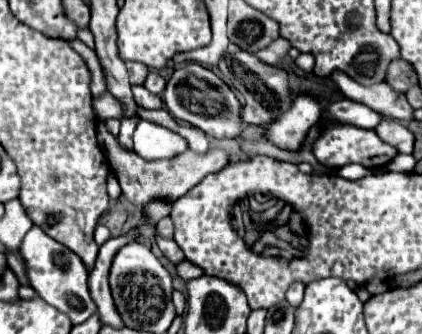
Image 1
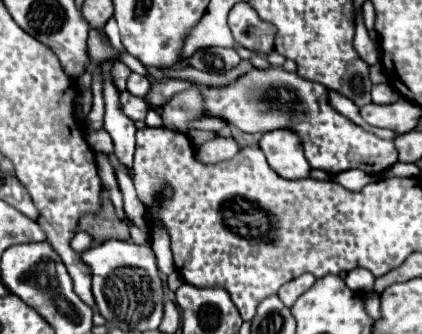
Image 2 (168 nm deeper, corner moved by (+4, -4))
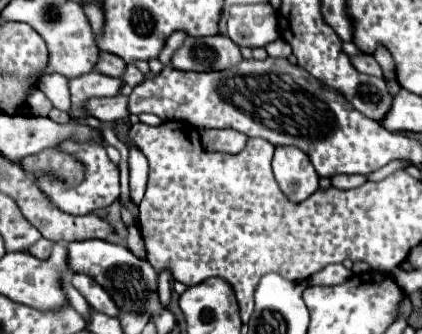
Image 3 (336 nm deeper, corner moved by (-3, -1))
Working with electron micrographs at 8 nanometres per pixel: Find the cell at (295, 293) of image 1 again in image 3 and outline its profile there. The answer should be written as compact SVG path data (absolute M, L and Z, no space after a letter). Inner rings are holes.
M327 265L319 273L315 273L315 277L309 277L307 283L309 285L339 285L339 283L347 281L351 275L353 273L349 269L345 269L343 265Z

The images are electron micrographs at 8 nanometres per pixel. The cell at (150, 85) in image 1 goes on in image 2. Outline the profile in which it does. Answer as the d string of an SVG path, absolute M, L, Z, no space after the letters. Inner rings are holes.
M132 74L128 78L128 92L132 92L134 96L140 96L140 98L146 98L146 94L150 92L150 78L148 76L140 76L140 74Z

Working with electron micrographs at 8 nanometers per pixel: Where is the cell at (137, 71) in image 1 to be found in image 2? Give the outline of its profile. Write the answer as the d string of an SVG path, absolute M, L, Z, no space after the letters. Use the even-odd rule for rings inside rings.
M116 62L112 66L112 78L116 80L116 86L120 88L120 92L126 90L126 82L128 82L128 76L130 74L132 74L132 70L126 64L122 64L122 62Z

